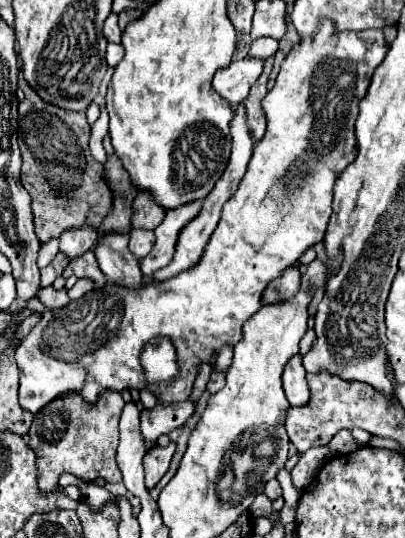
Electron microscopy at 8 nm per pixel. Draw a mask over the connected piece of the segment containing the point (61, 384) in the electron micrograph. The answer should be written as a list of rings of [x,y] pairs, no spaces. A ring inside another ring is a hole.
[[[320,19],[320,25],[318,25],[318,31],[312,35],[312,37],[306,37],[306,39],[300,39],[292,49],[290,53],[286,55],[282,67],[280,67],[280,73],[276,77],[276,85],[274,89],[264,97],[262,101],[262,111],[266,115],[266,135],[262,137],[262,141],[258,141],[254,145],[254,153],[252,153],[252,159],[248,163],[248,171],[244,175],[244,179],[240,181],[238,185],[238,191],[224,203],[222,207],[222,217],[220,217],[220,223],[216,227],[216,231],[212,233],[200,261],[182,271],[180,275],[172,277],[172,279],[164,279],[164,281],[156,281],[156,279],[150,279],[144,289],[126,289],[124,285],[118,285],[118,283],[112,283],[108,281],[106,287],[102,289],[92,289],[88,291],[86,295],[82,295],[80,299],[76,301],[70,301],[66,307],[62,309],[44,309],[40,313],[40,321],[30,329],[28,335],[22,337],[20,345],[16,347],[16,363],[18,363],[18,369],[20,369],[20,405],[22,409],[30,411],[30,413],[38,413],[44,405],[48,405],[50,401],[58,399],[58,397],[64,397],[66,393],[76,393],[76,395],[82,395],[82,399],[90,405],[94,405],[100,397],[102,391],[110,389],[110,391],[148,391],[152,395],[156,395],[158,403],[162,405],[170,405],[170,403],[176,403],[176,401],[186,401],[192,393],[192,385],[194,385],[194,379],[198,375],[198,367],[202,363],[210,363],[214,355],[220,353],[220,349],[224,345],[230,345],[234,347],[240,339],[242,339],[242,325],[246,319],[250,319],[260,307],[262,307],[262,293],[264,289],[268,287],[270,281],[274,281],[276,277],[280,277],[288,267],[292,267],[296,263],[296,259],[302,257],[302,253],[324,241],[324,233],[326,233],[326,225],[328,225],[328,219],[330,219],[330,213],[332,213],[332,189],[334,189],[334,181],[336,177],[348,167],[348,163],[352,163],[352,159],[356,157],[356,135],[354,135],[354,121],[356,121],[356,113],[358,113],[358,103],[364,99],[366,95],[366,89],[370,85],[370,79],[372,79],[372,73],[374,69],[382,63],[384,55],[388,53],[388,45],[384,41],[384,35],[382,31],[378,29],[372,29],[372,31],[364,31],[364,33],[356,33],[356,31],[346,31],[346,33],[336,33],[334,25],[326,19]],[[156,337],[168,337],[172,341],[172,345],[176,347],[176,361],[178,361],[178,375],[168,381],[168,383],[158,383],[158,385],[152,385],[146,381],[146,375],[144,375],[144,369],[140,365],[140,353],[144,351],[144,345],[150,343],[152,339]]]

